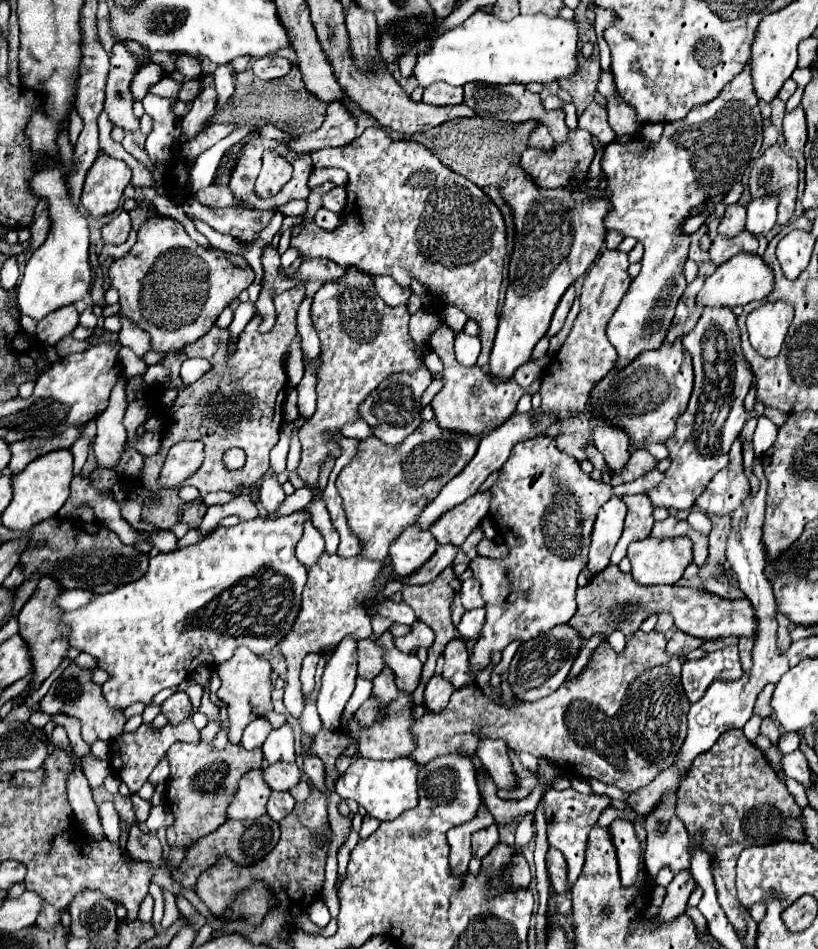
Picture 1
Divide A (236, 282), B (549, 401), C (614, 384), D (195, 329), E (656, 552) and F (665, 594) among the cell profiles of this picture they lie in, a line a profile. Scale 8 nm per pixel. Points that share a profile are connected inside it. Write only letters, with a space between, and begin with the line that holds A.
A D
B
C
E
F

